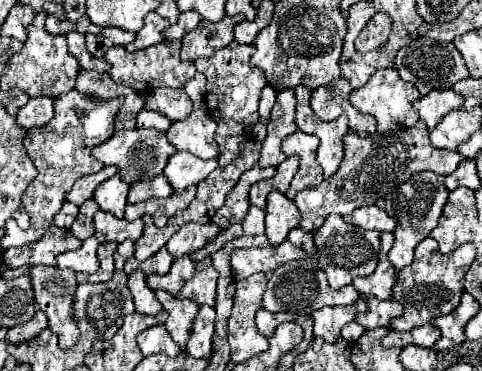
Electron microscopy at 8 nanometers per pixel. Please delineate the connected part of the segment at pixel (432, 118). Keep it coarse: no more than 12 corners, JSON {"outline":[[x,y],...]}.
{"outline":[[432,90],[414,110],[434,128],[442,116],[464,104],[458,92]]}

